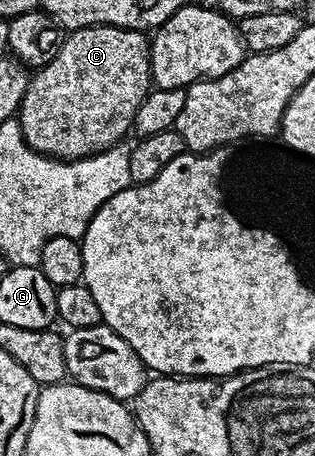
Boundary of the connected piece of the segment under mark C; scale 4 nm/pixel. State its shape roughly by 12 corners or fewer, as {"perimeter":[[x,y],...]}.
{"perimeter":[[72,30],[19,105],[39,154],[88,158],[132,133],[151,43]]}

